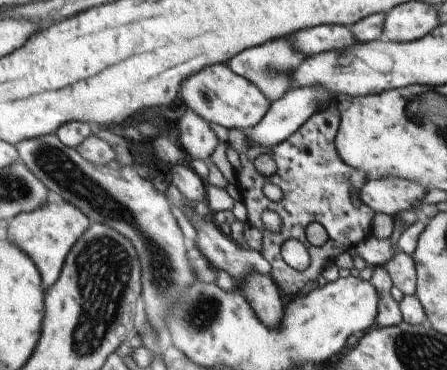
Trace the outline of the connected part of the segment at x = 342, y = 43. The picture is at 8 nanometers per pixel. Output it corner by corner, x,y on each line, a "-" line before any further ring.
321,25
321,27
299,31
299,33
287,38
290,39
294,48
303,52
306,56
342,51
342,49
359,42
356,41
350,26
342,25

